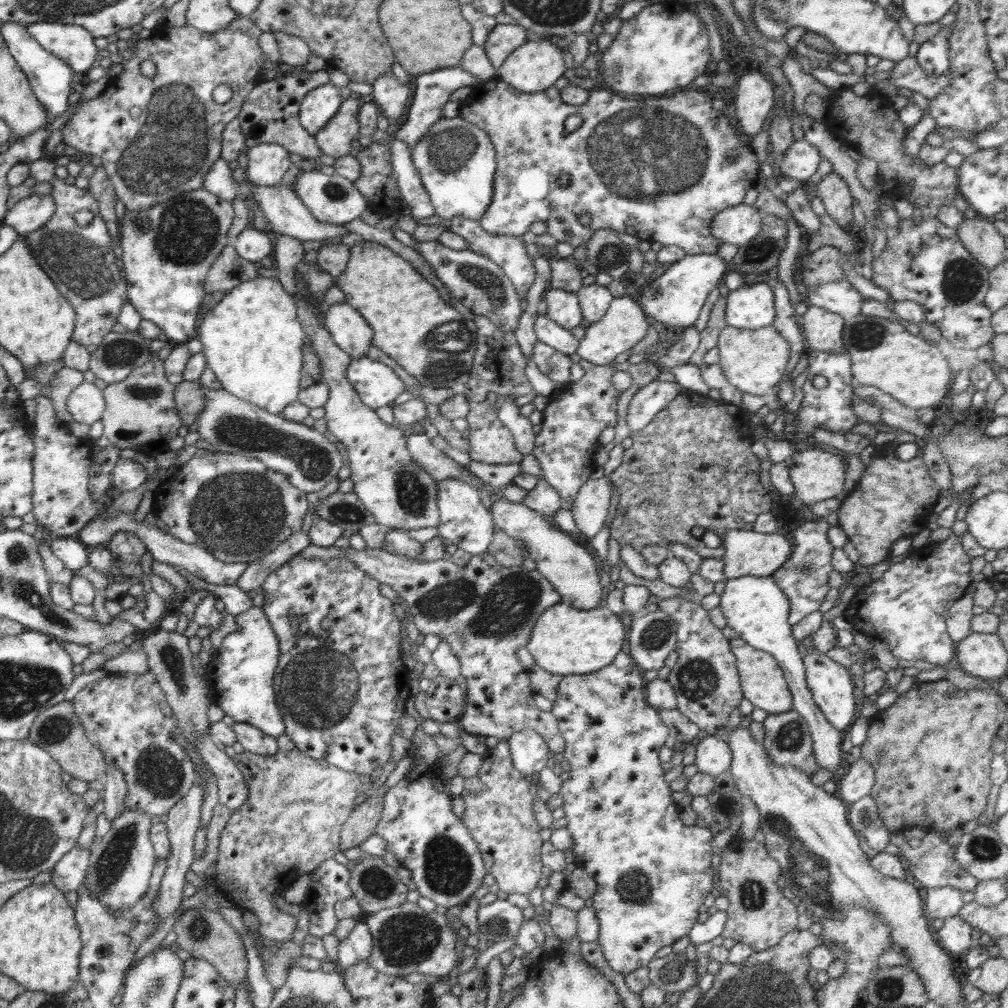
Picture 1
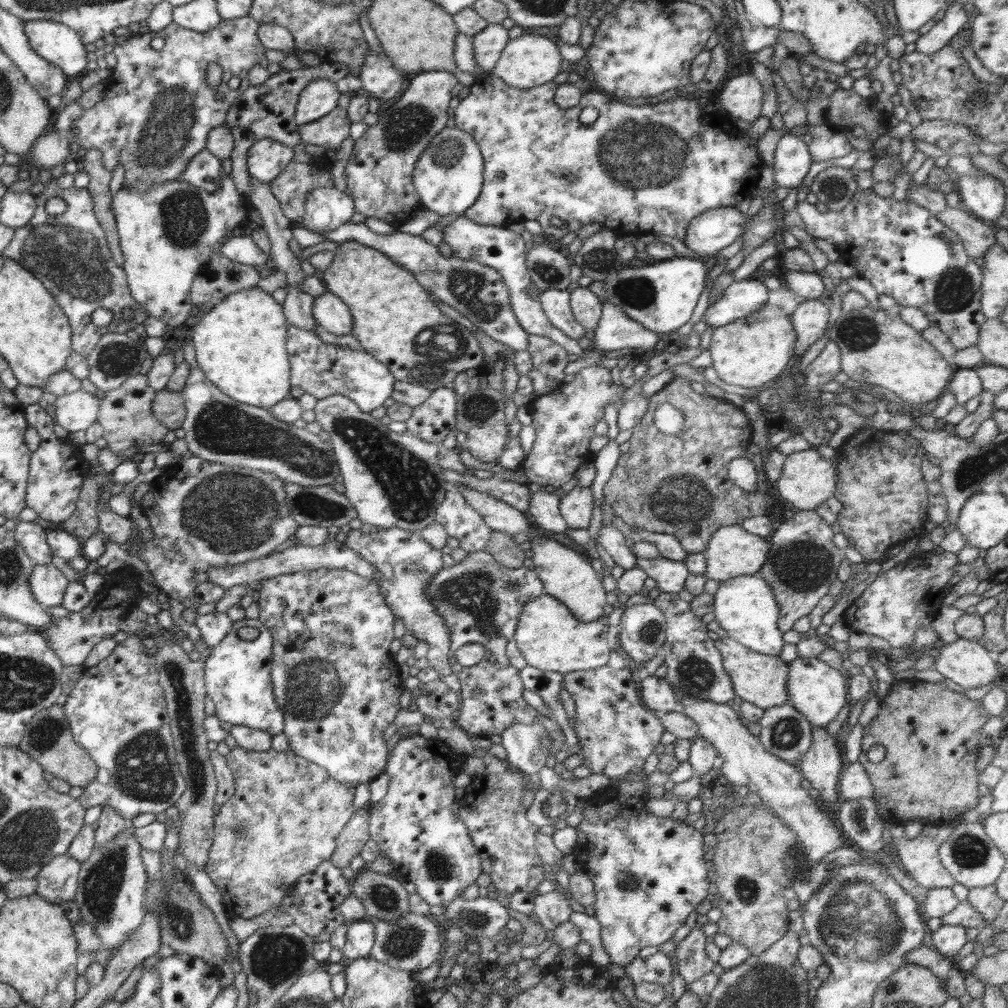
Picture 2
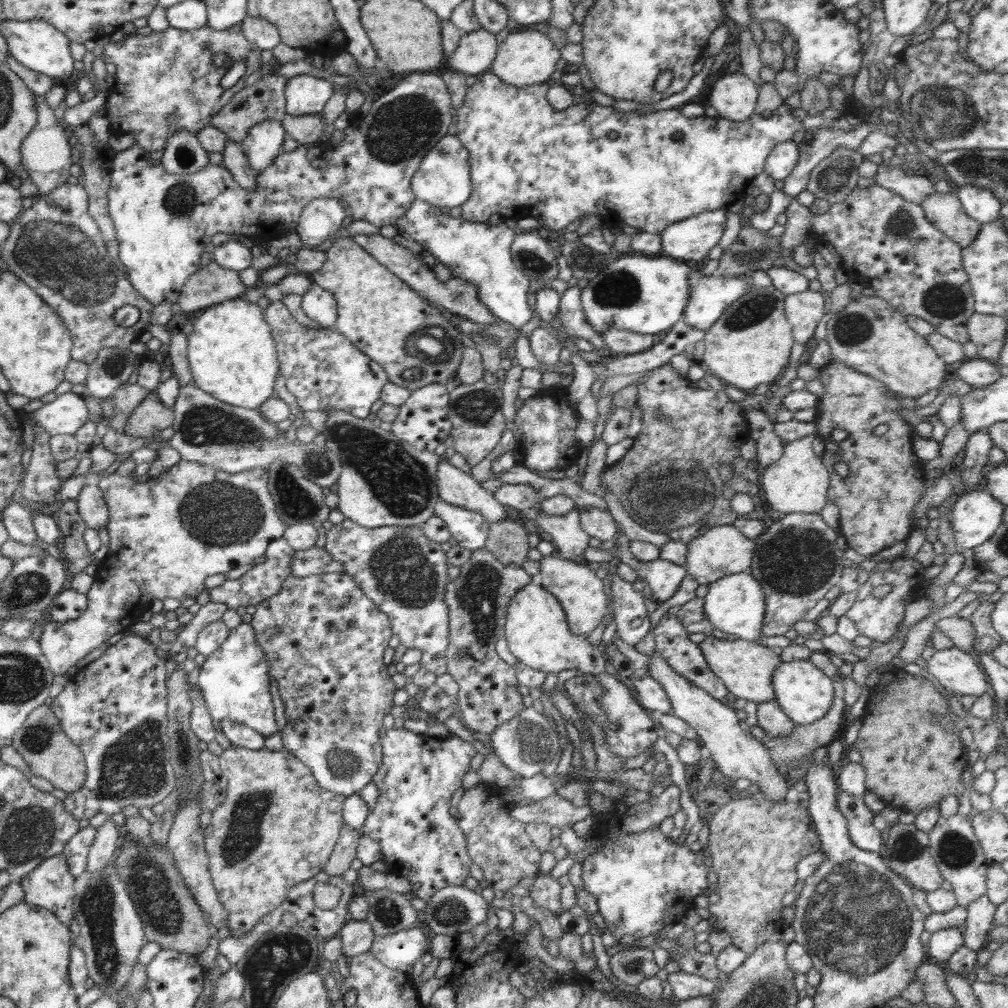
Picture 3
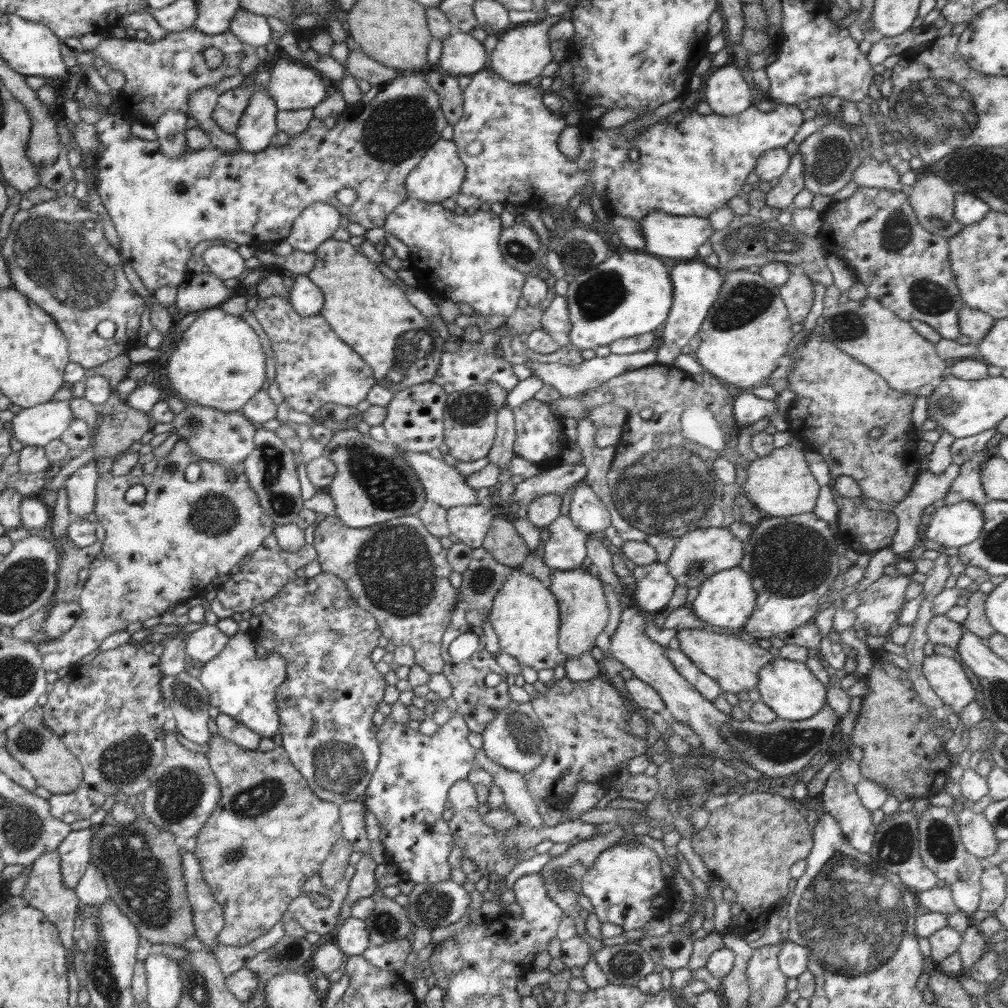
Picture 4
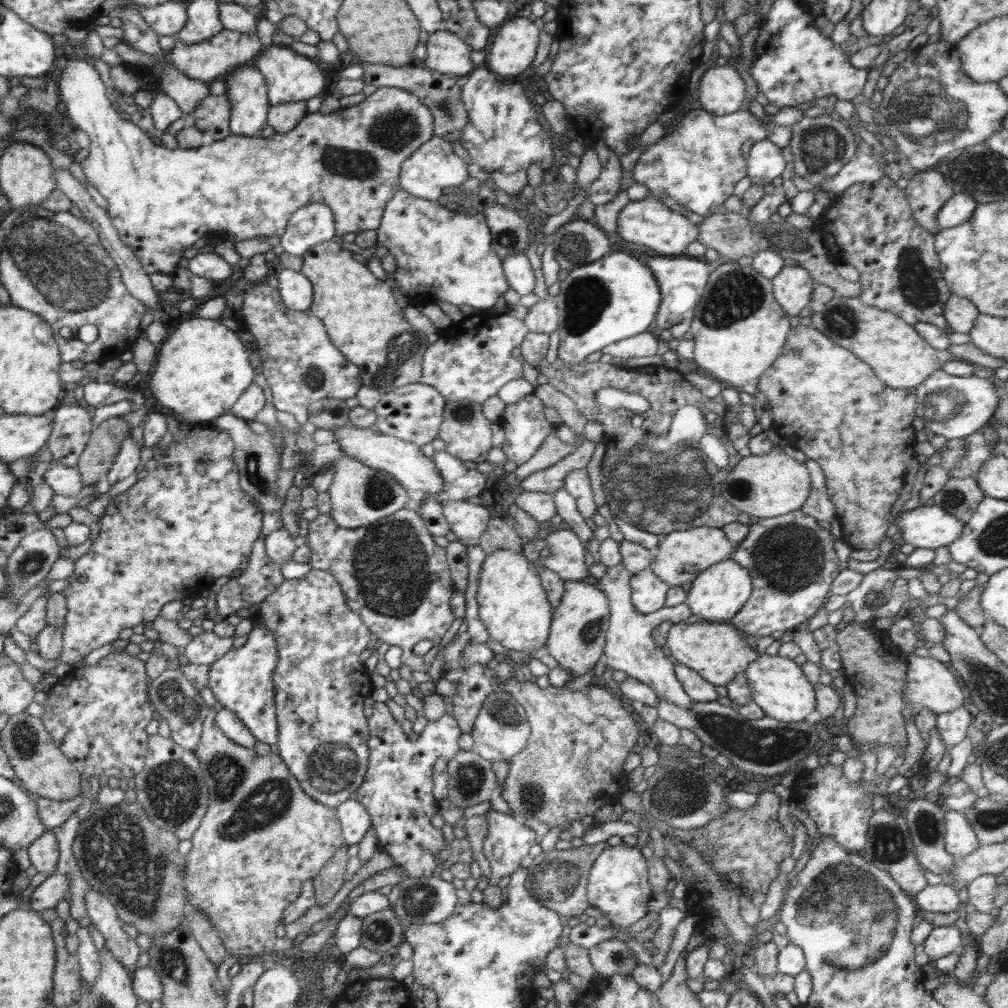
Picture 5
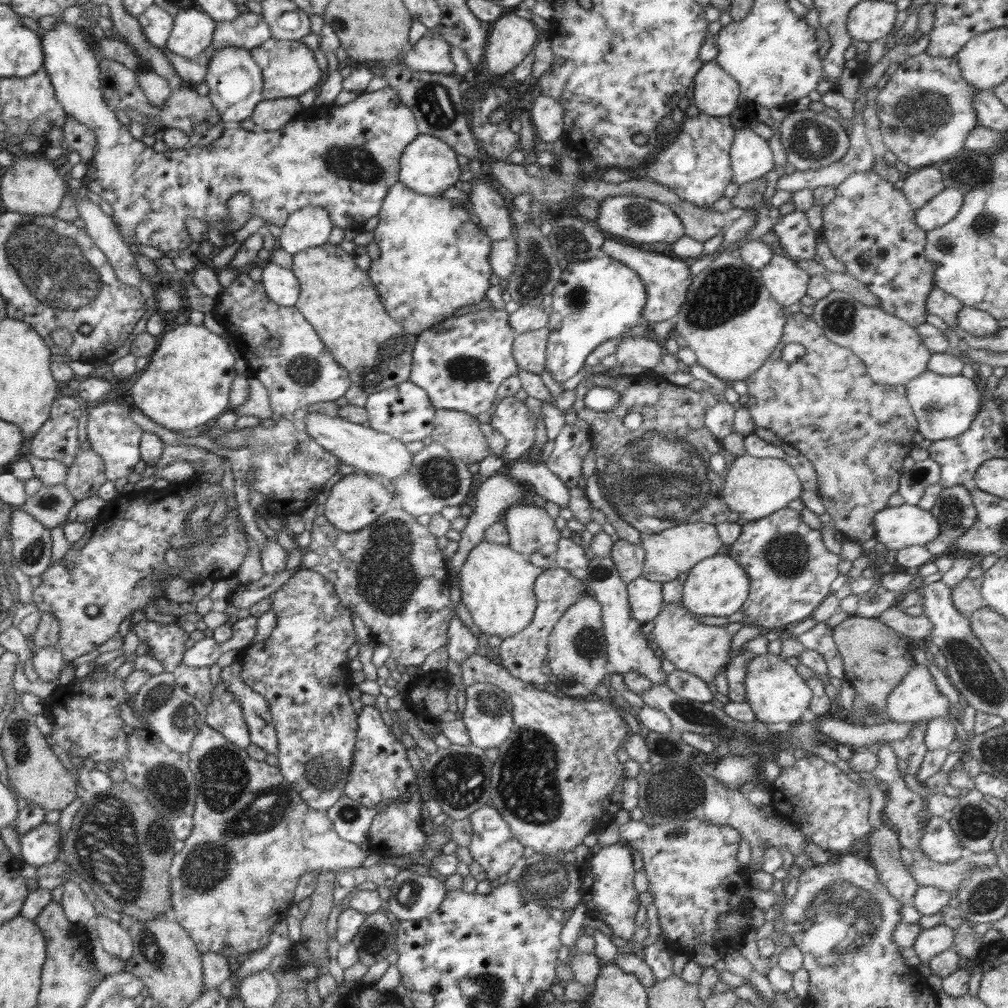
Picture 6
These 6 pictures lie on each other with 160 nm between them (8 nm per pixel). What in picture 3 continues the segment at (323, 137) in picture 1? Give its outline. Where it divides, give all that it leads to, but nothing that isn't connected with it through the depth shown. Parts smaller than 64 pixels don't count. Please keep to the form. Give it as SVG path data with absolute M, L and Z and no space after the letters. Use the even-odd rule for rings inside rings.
M322 113L302 116L292 116L287 114L281 120L281 125L294 140L306 147L315 144L320 138L322 130L324 130L322 117Z

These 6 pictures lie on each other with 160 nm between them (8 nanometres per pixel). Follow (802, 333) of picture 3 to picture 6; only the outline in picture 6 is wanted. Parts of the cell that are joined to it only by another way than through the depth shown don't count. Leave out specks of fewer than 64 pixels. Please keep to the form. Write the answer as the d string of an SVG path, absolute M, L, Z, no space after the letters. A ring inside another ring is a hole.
M777 255L759 271L773 299L789 309L798 307L800 299L807 294L807 282L813 272L802 269L794 260Z

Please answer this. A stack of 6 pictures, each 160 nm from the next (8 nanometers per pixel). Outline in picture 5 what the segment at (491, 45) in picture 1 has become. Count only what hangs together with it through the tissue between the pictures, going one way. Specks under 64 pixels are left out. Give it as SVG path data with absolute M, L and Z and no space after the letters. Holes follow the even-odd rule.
M438 30L429 33L426 48L425 60L418 63L424 69L459 77L470 74L475 68L470 60L472 48L451 32Z

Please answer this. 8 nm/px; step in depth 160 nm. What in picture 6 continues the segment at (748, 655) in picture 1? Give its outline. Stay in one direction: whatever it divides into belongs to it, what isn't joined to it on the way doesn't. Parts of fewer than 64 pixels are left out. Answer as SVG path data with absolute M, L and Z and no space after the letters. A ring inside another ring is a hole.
M680 602L665 603L653 621L654 628L649 636L654 641L655 649L664 652L662 658L669 660L676 669L691 672L706 683L714 682L716 675L726 670L732 650L730 642L741 626L746 624L731 622L721 626L706 625L697 622L694 614Z

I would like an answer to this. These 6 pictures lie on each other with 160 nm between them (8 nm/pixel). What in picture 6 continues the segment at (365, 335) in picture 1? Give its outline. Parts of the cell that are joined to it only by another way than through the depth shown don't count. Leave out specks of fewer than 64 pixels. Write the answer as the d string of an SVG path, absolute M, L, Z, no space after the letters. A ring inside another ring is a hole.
M272 262L262 268L261 283L268 298L280 307L296 306L299 297L299 280L290 268Z

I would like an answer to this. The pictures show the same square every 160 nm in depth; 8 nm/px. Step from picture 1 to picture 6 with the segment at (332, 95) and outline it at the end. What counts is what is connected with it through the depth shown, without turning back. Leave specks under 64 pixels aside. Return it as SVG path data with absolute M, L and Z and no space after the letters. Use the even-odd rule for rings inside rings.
M270 37L265 43L249 50L261 68L263 76L262 98L274 100L297 97L320 86L325 74L318 68L314 52L299 40L276 40Z

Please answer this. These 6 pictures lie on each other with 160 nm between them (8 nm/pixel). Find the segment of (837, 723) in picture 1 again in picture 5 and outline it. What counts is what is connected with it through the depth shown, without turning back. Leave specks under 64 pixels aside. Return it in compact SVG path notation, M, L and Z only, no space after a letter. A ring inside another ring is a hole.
M760 655L746 668L745 678L750 687L752 701L764 710L764 715L782 722L803 722L816 710L816 692L814 686L798 664L782 656Z

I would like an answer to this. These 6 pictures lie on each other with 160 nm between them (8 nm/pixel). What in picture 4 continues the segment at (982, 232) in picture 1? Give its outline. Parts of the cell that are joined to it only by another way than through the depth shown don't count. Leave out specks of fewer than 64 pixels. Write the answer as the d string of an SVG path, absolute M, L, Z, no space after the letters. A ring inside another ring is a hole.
M920 178L908 192L908 199L922 228L948 240L965 226L954 217L956 193L942 178Z

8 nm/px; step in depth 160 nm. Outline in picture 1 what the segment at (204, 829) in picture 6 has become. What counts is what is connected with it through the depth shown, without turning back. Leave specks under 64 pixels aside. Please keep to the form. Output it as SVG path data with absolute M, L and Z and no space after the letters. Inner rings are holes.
M278 749L273 755L262 756L248 751L233 756L233 761L242 773L244 782L250 789L246 804L233 809L219 836L216 861L215 886L239 902L239 908L251 910L258 920L258 932L274 942L292 942L296 934L297 919L281 912L272 899L284 894L289 885L302 874L313 872L325 860L333 858L340 848L342 825L348 820L354 800L364 793L374 779L370 774L346 772L326 760L316 760L298 749Z

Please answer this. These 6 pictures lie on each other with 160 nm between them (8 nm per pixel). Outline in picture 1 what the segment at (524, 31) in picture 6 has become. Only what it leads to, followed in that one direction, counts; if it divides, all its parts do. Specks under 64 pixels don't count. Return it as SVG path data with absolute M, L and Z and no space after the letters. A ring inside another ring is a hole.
M541 38L539 41L526 41L515 48L506 57L502 66L495 69L495 74L519 91L533 93L550 88L558 78L563 76L566 69L561 49L547 38Z

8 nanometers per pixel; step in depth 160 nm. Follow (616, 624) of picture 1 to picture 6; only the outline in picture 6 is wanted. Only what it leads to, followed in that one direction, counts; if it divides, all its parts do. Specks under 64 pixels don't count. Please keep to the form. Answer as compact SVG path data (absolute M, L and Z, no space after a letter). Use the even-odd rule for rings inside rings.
M482 539L471 548L459 570L461 602L486 635L502 639L515 635L533 619L537 603L534 581L543 569L509 546Z

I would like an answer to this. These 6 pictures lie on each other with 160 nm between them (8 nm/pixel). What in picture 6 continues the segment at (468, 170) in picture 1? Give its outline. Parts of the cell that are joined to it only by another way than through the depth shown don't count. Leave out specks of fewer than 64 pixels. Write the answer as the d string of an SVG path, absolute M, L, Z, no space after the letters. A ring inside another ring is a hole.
M420 134L406 146L400 157L399 182L409 190L428 196L442 196L459 180L464 167L456 160L457 152L438 137Z

